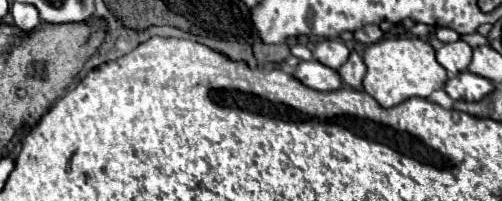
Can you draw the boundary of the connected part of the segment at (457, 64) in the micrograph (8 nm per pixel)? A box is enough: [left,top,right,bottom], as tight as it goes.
[436,39,472,73]

